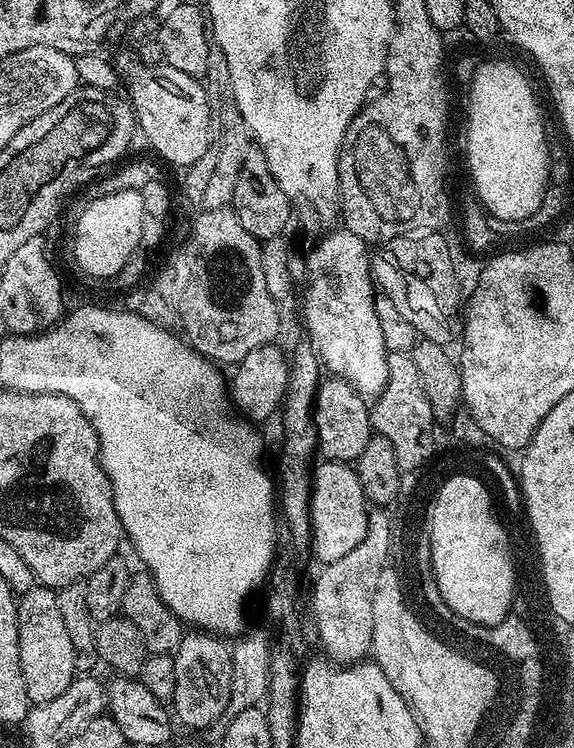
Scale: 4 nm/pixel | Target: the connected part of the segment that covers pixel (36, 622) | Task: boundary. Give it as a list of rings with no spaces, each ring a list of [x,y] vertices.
[[[43,586],[31,588],[19,597],[16,617],[18,654],[28,699],[33,705],[51,702],[58,698],[58,694],[63,694],[66,686],[70,686],[70,682],[78,675],[74,645],[70,642],[69,632],[66,631],[56,592]]]

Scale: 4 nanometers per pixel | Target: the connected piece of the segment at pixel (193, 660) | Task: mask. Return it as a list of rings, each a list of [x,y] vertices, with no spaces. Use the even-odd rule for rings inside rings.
[[[203,630],[189,631],[174,653],[174,694],[170,701],[175,719],[188,728],[208,728],[223,717],[230,702],[232,653],[221,637]]]

